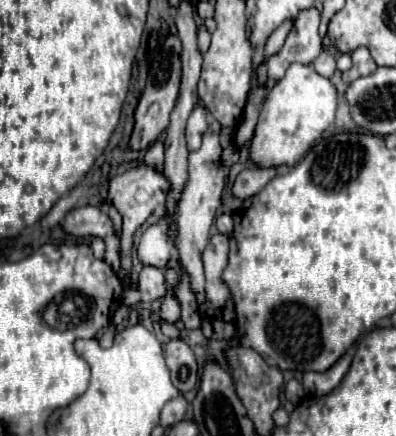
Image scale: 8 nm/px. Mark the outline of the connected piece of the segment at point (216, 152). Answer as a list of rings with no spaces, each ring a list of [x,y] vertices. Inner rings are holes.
[[[210,123],[210,129],[208,133],[204,133],[200,149],[188,153],[188,183],[184,185],[184,191],[176,209],[176,229],[178,229],[176,247],[180,253],[180,263],[190,277],[190,289],[196,295],[198,305],[204,303],[202,251],[204,251],[204,245],[208,243],[210,225],[214,223],[216,209],[222,203],[222,189],[224,189],[224,173],[222,173],[222,163],[220,163],[222,147],[218,143],[218,135],[220,135],[220,125]]]

